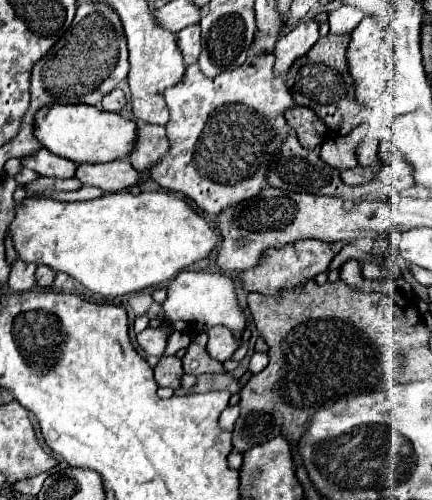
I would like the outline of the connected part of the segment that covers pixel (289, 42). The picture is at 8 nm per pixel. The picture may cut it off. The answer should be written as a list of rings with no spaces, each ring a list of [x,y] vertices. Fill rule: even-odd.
[[[311,18],[309,22],[301,22],[297,28],[293,28],[287,36],[283,36],[275,44],[275,72],[285,74],[295,58],[303,56],[315,42],[319,40],[319,20]]]

